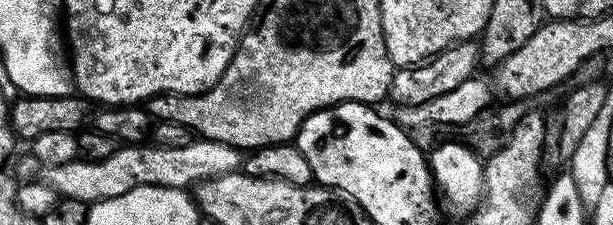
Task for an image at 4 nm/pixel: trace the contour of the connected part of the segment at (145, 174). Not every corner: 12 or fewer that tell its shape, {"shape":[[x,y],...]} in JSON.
{"shape":[[117,148],[50,166],[44,182],[87,204],[137,185],[190,188],[234,172],[236,148]]}

